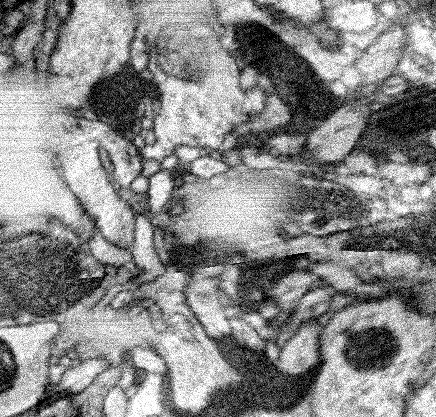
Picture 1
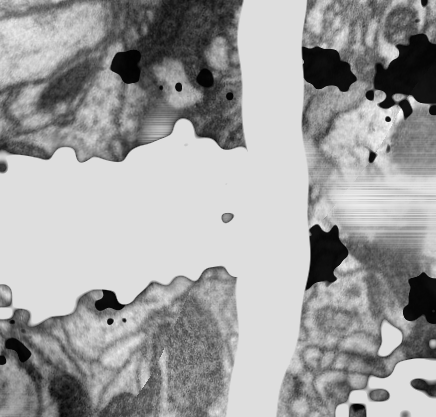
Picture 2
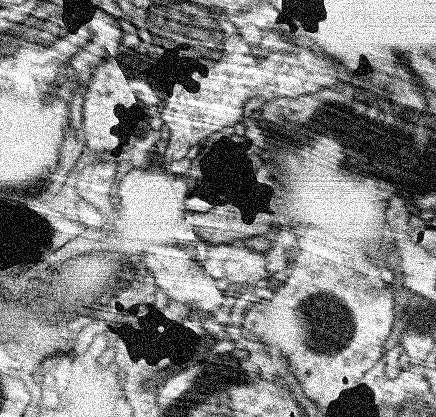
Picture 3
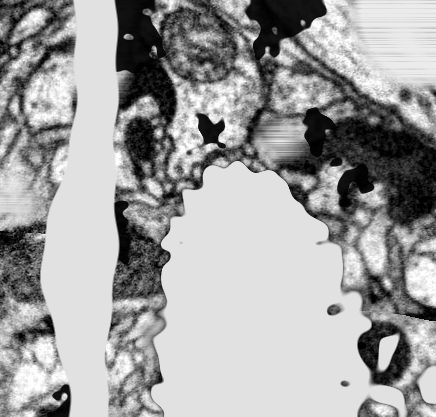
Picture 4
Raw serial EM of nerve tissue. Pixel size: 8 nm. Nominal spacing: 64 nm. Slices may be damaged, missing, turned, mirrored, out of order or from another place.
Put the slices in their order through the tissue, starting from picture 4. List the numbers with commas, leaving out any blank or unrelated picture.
4, 3, 2, 1

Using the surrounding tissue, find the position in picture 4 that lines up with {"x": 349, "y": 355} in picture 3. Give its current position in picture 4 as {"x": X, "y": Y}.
{"x": 409, "y": 380}

